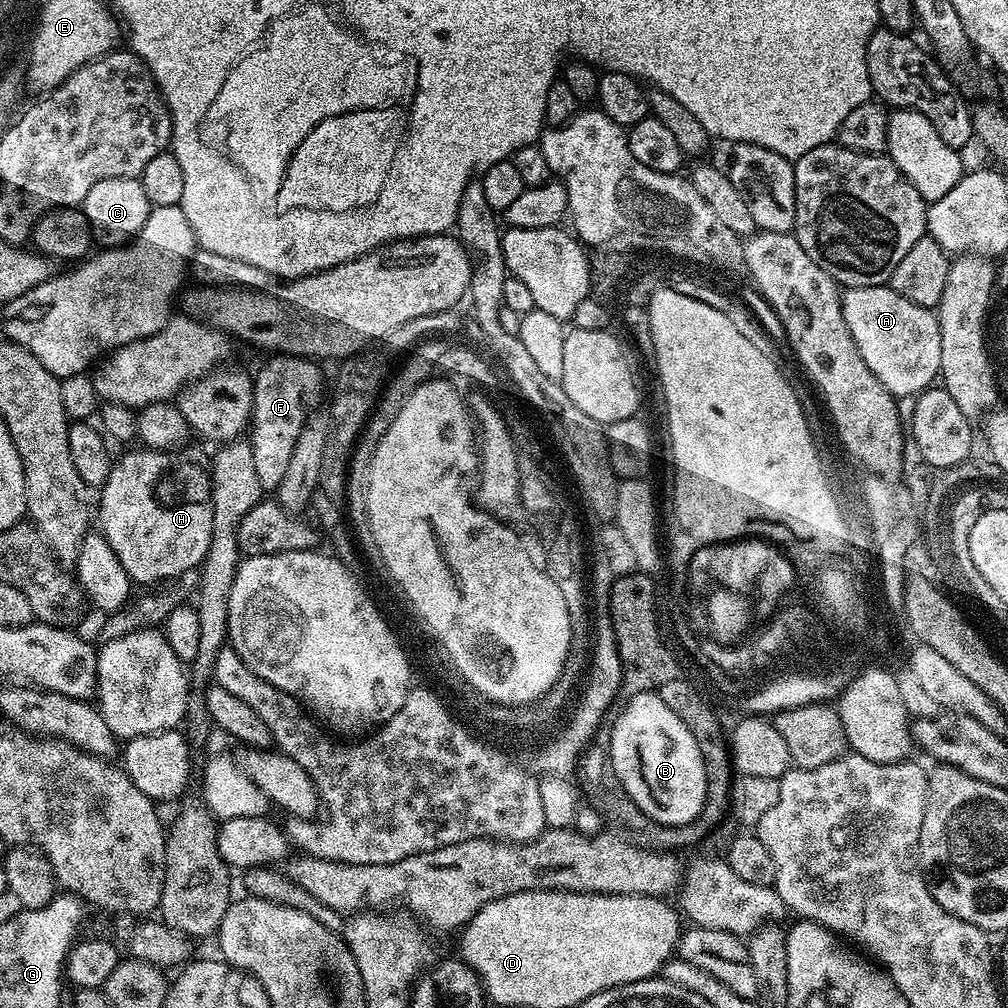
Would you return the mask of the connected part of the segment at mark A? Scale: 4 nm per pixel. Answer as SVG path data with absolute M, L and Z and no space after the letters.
M888 284L844 288L840 297L846 326L874 378L886 386L890 395L915 397L925 388L933 387L940 375L942 334L937 313L923 308L910 298L902 298Z

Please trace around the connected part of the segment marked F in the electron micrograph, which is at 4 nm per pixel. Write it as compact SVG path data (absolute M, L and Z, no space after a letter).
M272 354L267 358L269 360L261 366L260 373L255 373L252 381L250 443L254 450L254 470L258 473L258 482L264 489L274 490L286 475L286 466L290 466L290 453L294 450L294 442L298 442L298 434L302 434L302 426L324 392L324 376L320 373L321 365L307 356Z

